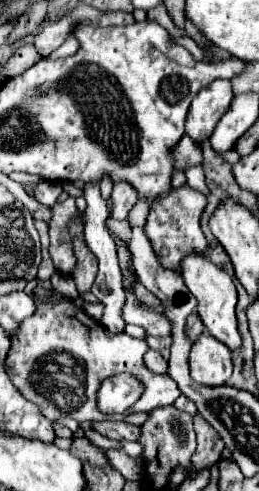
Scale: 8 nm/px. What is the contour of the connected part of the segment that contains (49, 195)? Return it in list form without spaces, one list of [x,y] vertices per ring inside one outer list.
[[[44,181],[32,189],[32,197],[46,207],[52,207],[58,201],[60,193],[62,193],[62,185],[54,181]]]

